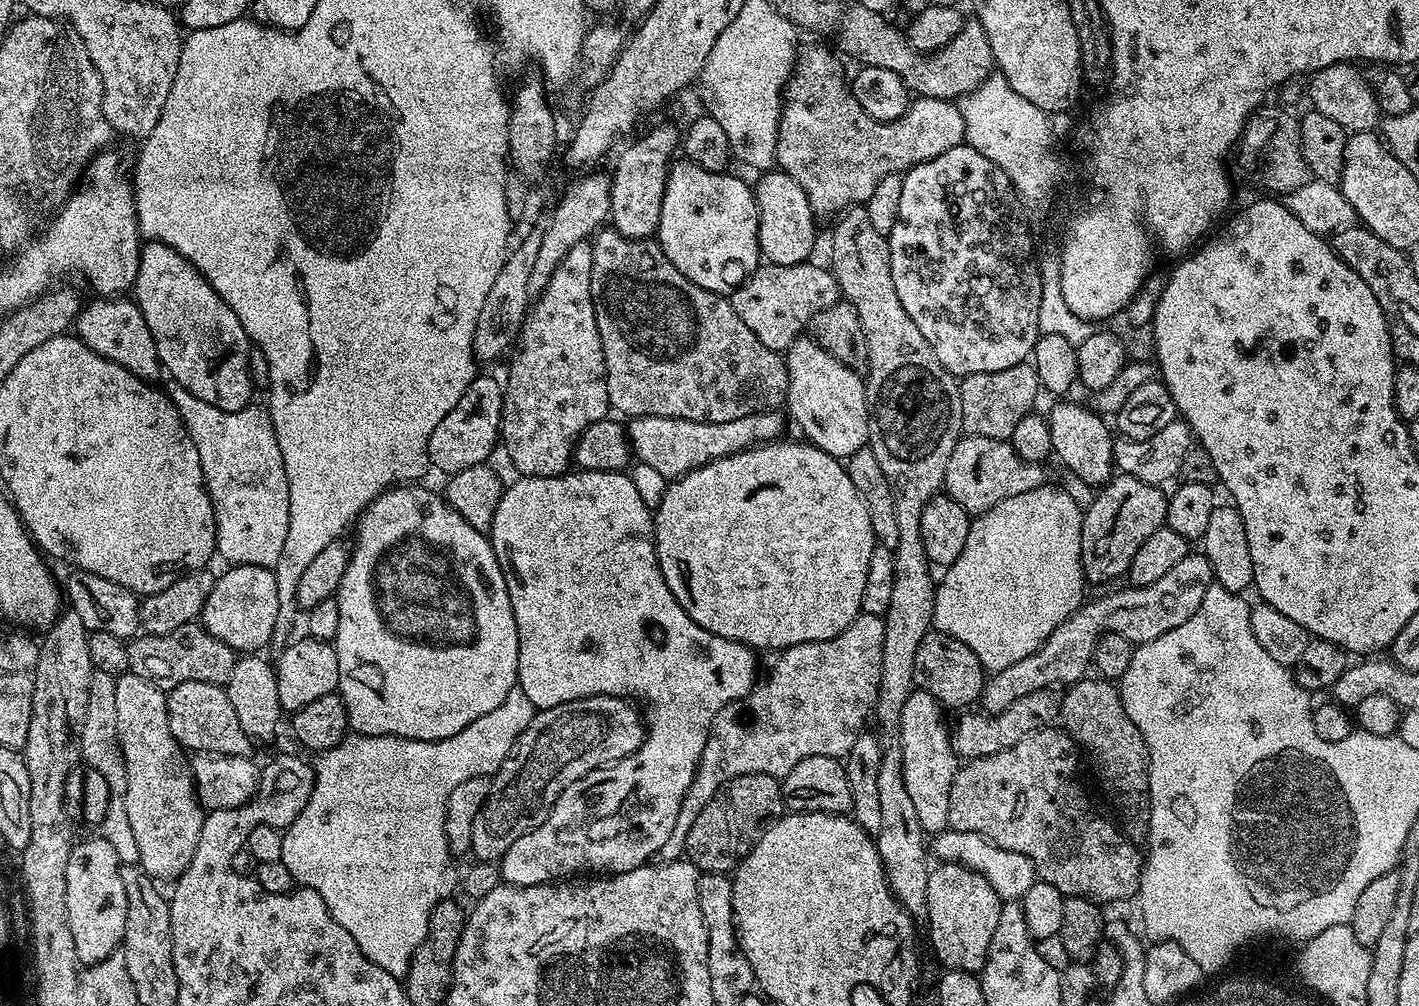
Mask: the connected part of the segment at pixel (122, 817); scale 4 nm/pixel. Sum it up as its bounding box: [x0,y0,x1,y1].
[80,671,139,865]

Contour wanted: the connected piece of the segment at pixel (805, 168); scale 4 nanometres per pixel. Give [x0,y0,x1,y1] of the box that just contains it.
[776,44,964,218]

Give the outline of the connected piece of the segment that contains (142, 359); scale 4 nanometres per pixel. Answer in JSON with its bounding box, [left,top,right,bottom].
[74,295,162,382]

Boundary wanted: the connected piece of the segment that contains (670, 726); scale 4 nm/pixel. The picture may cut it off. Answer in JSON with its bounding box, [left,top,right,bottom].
[490,470,758,886]

